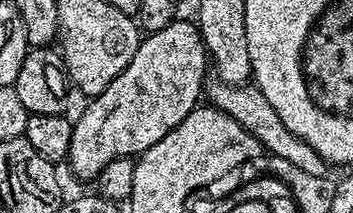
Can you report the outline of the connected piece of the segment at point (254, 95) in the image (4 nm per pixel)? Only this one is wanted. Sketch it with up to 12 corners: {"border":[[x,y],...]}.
{"border":[[207,84],[225,111],[269,156],[314,177],[328,160],[294,137],[254,85]]}

